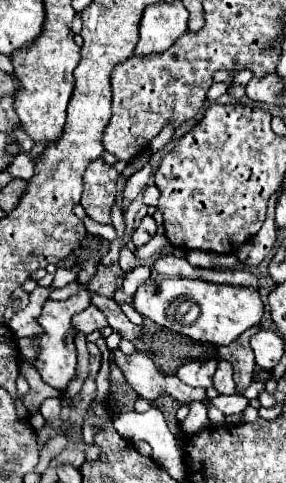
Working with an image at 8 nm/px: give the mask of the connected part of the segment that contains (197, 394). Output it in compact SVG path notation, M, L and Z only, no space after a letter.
M119 349L115 351L115 361L121 367L127 383L139 393L143 399L159 399L161 395L171 395L179 403L201 401L205 399L205 389L187 387L177 375L165 375L155 367L151 357L143 351L135 351L131 355L123 355Z

